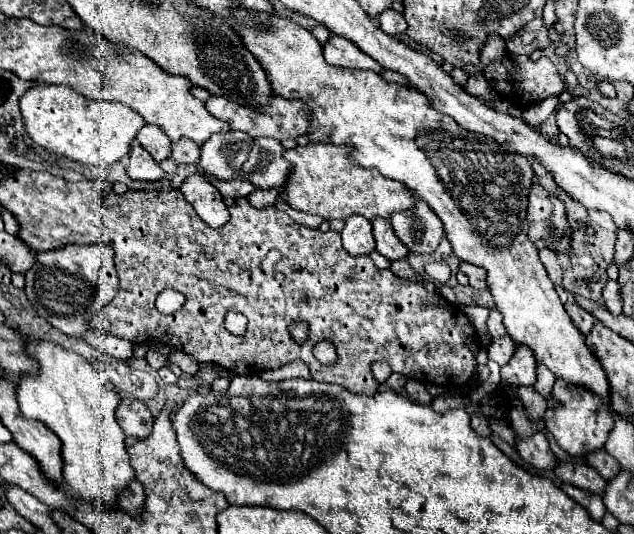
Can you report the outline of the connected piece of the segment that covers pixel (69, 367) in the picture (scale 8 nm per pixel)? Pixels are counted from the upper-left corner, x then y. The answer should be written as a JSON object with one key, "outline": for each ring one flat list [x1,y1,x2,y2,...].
{"outline":[[28,340,26,350,34,360,40,364,40,374,24,374,18,382,18,404,20,412,26,418,34,418,44,422,56,436,62,440,62,458,64,458,64,482,68,486,68,494,76,498,84,498,86,502,94,504,106,504,116,506,118,490,128,488,128,484,134,480,134,468,130,466,130,456,126,452,124,444,124,432,116,422,116,408,120,404,120,394,114,390,108,376,100,370,96,370,88,360,82,356,62,350,60,346,52,342,40,342,40,340]]}

